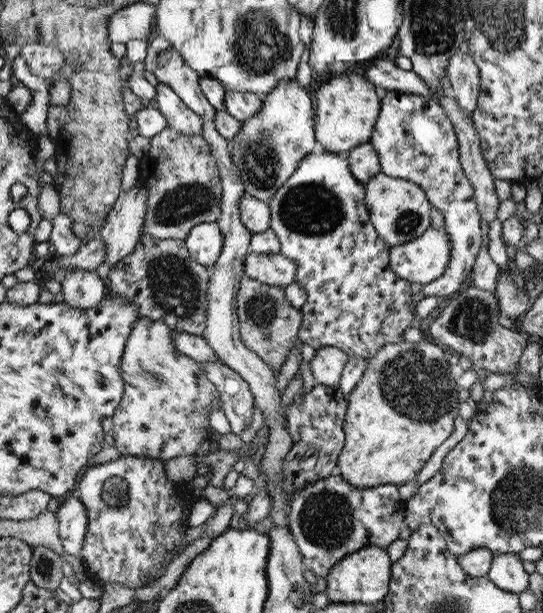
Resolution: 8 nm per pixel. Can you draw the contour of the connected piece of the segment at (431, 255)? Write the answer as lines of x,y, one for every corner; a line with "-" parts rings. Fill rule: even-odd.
430,228
418,239
391,248
392,269
410,283
435,281
451,262
452,240
444,229

